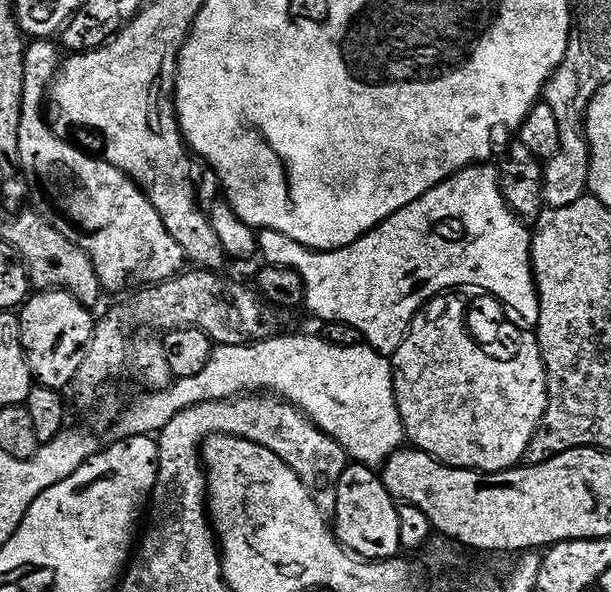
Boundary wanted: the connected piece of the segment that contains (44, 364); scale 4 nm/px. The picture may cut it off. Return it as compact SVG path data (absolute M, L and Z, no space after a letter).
M38 291L22 304L22 348L33 382L37 386L65 392L66 386L77 380L78 370L84 361L84 352L90 343L96 322L95 316L90 314L91 308L85 307L66 291Z

